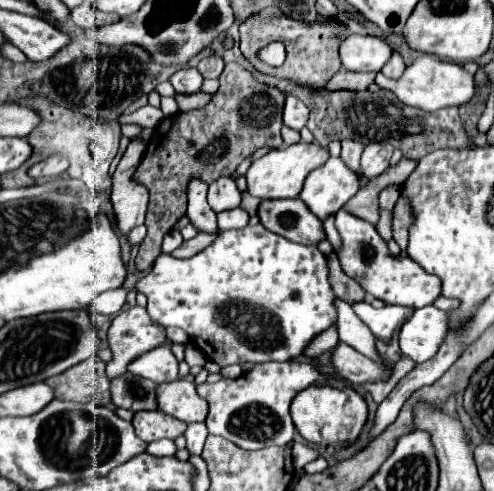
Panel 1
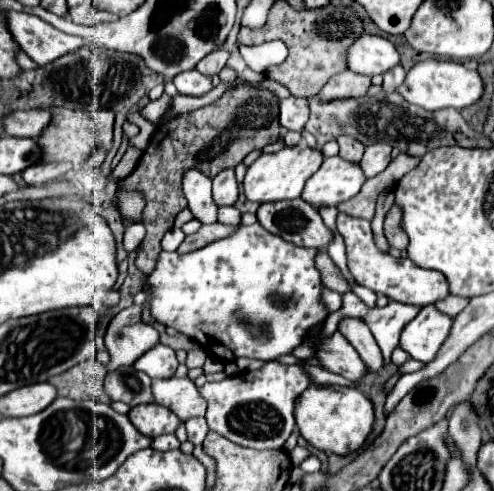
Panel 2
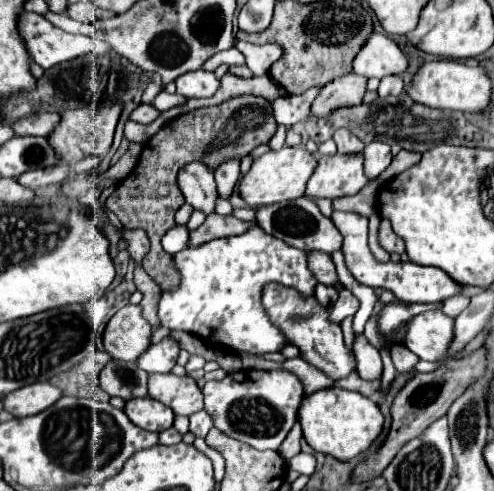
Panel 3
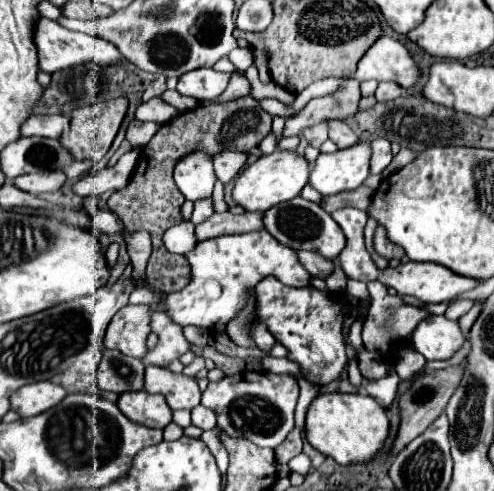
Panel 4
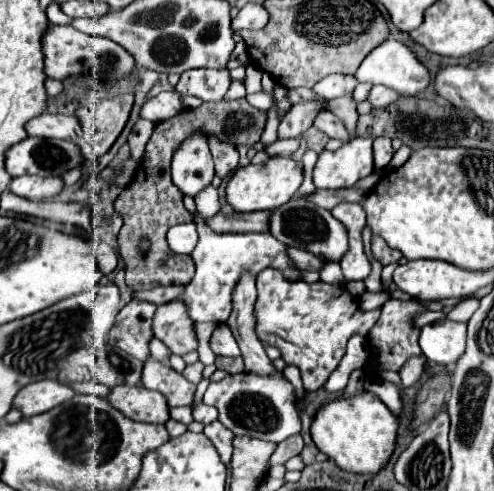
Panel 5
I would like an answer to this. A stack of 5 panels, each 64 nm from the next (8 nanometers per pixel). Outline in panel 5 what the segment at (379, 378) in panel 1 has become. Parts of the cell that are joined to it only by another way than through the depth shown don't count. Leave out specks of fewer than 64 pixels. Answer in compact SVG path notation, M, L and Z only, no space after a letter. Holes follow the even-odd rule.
M272 268L262 270L256 276L256 288L256 334L264 346L280 348L282 358L300 368L308 392L316 392L326 384L346 354L346 340L354 332L366 336L380 316L380 310L362 312L344 286L332 286L326 282L306 284L302 280L288 282Z

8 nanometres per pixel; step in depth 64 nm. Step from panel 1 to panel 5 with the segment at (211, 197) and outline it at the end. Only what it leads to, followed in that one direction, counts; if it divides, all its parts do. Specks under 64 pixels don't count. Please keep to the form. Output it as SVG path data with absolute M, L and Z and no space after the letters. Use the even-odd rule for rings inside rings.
M214 136L208 138L208 144L210 144L210 152L212 152L212 156L214 156L216 176L220 176L220 178L230 176L230 174L238 168L238 162L240 162L238 150L236 150L232 144L220 142L220 140L214 138Z

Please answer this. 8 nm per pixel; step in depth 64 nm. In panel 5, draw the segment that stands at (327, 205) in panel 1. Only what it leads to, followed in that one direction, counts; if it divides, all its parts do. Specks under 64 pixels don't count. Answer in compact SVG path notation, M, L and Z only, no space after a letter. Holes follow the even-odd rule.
M352 138L334 152L324 150L312 172L314 186L318 190L352 188L360 178L366 178L374 170L372 140Z

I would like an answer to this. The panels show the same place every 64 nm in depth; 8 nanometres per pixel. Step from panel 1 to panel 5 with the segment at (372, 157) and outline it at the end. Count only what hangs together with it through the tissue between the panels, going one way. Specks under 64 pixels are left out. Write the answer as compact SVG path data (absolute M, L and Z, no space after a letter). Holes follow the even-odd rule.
M376 138L374 140L374 170L384 170L394 156L390 138Z

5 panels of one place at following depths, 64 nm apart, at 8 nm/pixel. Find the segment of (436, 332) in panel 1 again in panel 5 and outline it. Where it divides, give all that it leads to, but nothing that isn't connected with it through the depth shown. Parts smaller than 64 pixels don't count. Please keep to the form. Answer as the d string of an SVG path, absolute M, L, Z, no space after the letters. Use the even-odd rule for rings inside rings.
M442 318L420 328L422 354L436 364L454 364L466 348L466 324Z

